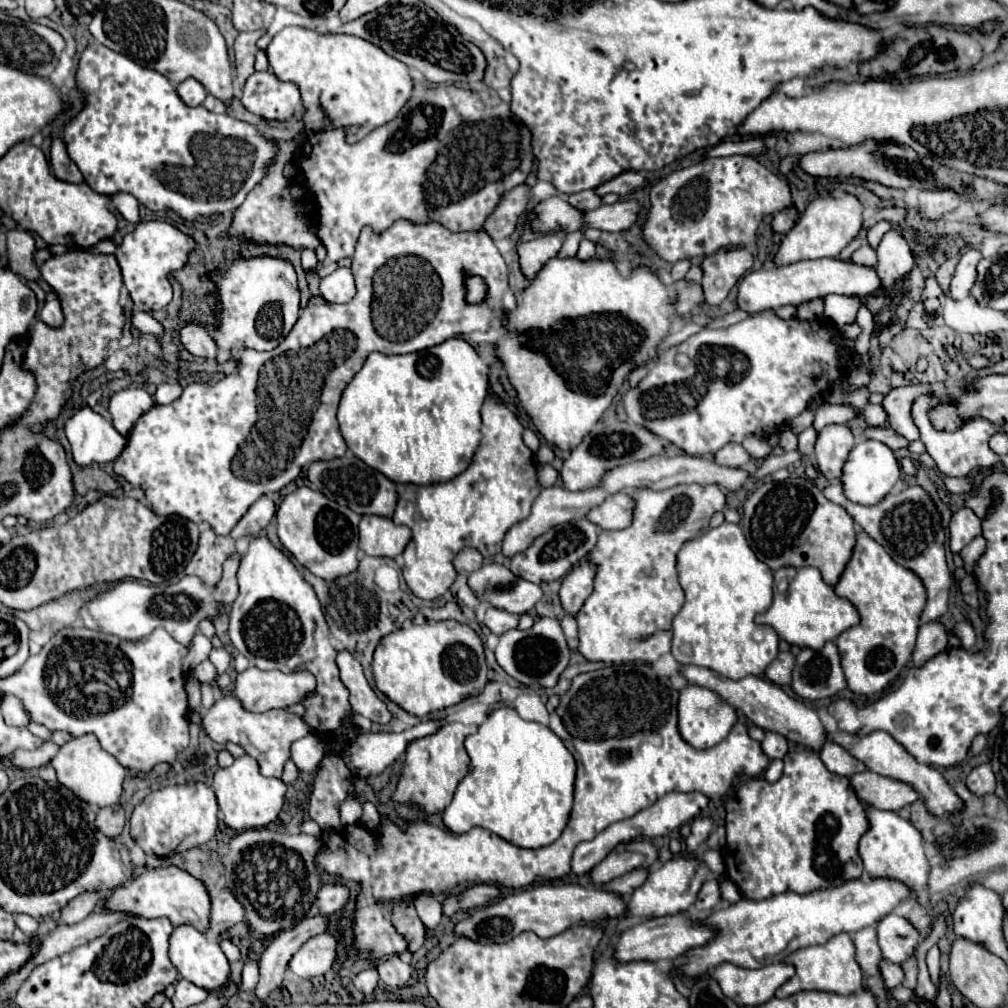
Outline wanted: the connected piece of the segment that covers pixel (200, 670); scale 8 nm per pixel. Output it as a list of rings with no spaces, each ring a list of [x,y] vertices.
[[[203,661],[203,663],[199,663],[199,665],[195,667],[195,677],[197,677],[201,683],[209,683],[209,681],[213,681],[213,679],[217,677],[217,671],[215,671],[215,667],[213,667],[211,661]]]

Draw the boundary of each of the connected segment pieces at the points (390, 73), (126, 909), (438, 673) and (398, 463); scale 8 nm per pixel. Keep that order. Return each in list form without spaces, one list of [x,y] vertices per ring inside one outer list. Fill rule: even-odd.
[[[285,27],[273,37],[265,51],[275,75],[281,81],[299,85],[307,107],[307,131],[359,125],[359,133],[349,135],[349,141],[355,143],[373,129],[395,119],[411,97],[413,81],[407,65],[355,35],[331,35],[307,27]]]
[[[169,865],[161,869],[149,869],[141,873],[139,877],[127,881],[125,885],[119,885],[111,891],[111,895],[103,903],[103,911],[119,911],[143,919],[155,919],[155,917],[167,917],[171,923],[177,925],[193,925],[199,931],[207,931],[209,927],[209,895],[201,881],[197,881],[187,871]]]
[[[459,621],[411,625],[385,635],[373,655],[373,677],[381,693],[417,717],[479,695],[489,681],[483,641],[469,625]]]
[[[453,337],[419,353],[371,353],[363,369],[343,391],[337,419],[347,447],[393,483],[445,483],[467,469],[467,463],[471,463],[475,455],[475,447],[479,447],[479,409],[485,397],[487,365],[465,339]]]

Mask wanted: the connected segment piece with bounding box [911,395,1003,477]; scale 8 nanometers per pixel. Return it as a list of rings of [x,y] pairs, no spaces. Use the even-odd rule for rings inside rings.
[[[919,395],[913,403],[911,417],[921,431],[921,441],[925,443],[927,453],[933,457],[933,461],[937,463],[941,473],[945,473],[947,477],[967,477],[973,469],[991,469],[1001,462],[1001,457],[989,449],[989,445],[987,445],[991,435],[1003,431],[1001,425],[995,425],[987,419],[975,417],[975,419],[967,419],[963,423],[963,427],[959,427],[959,431],[955,431],[955,433],[937,431],[933,427],[931,419],[929,419],[929,411],[931,411],[931,407],[937,407],[939,403],[941,403],[941,399],[935,399],[935,397],[929,397],[929,395]]]

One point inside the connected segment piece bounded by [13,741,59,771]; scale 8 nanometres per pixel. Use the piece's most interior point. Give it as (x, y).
(32, 760)

